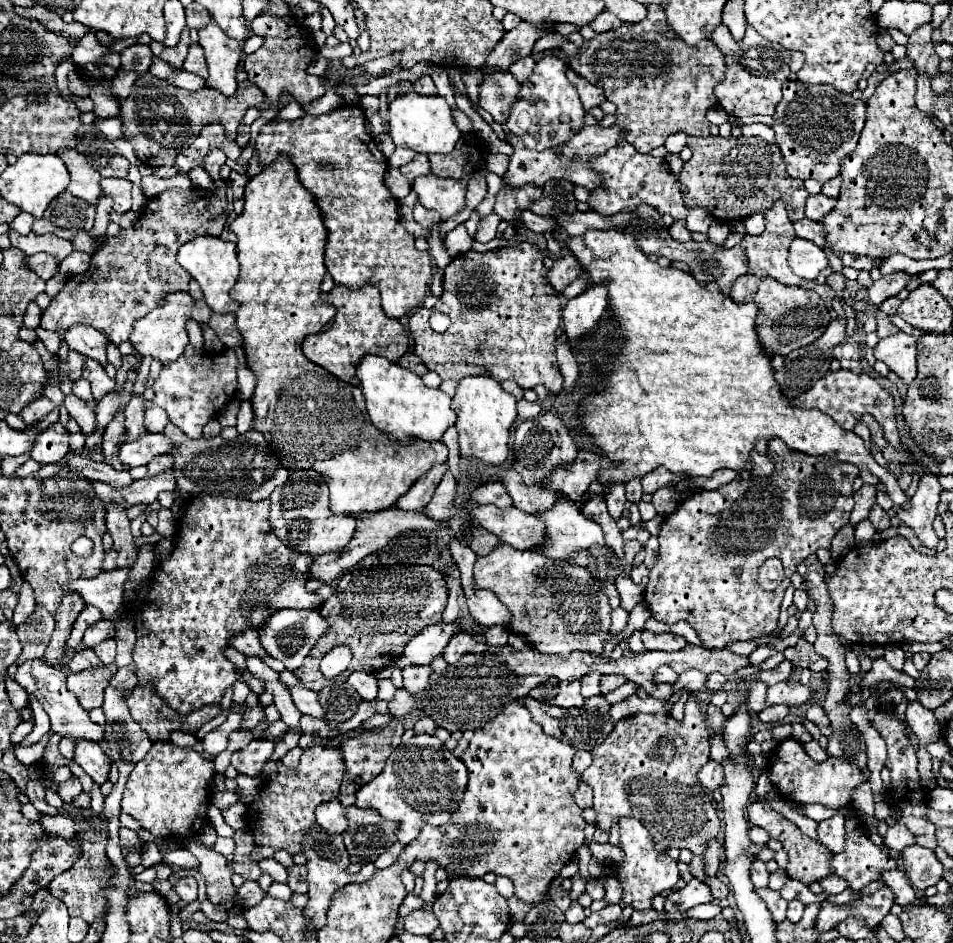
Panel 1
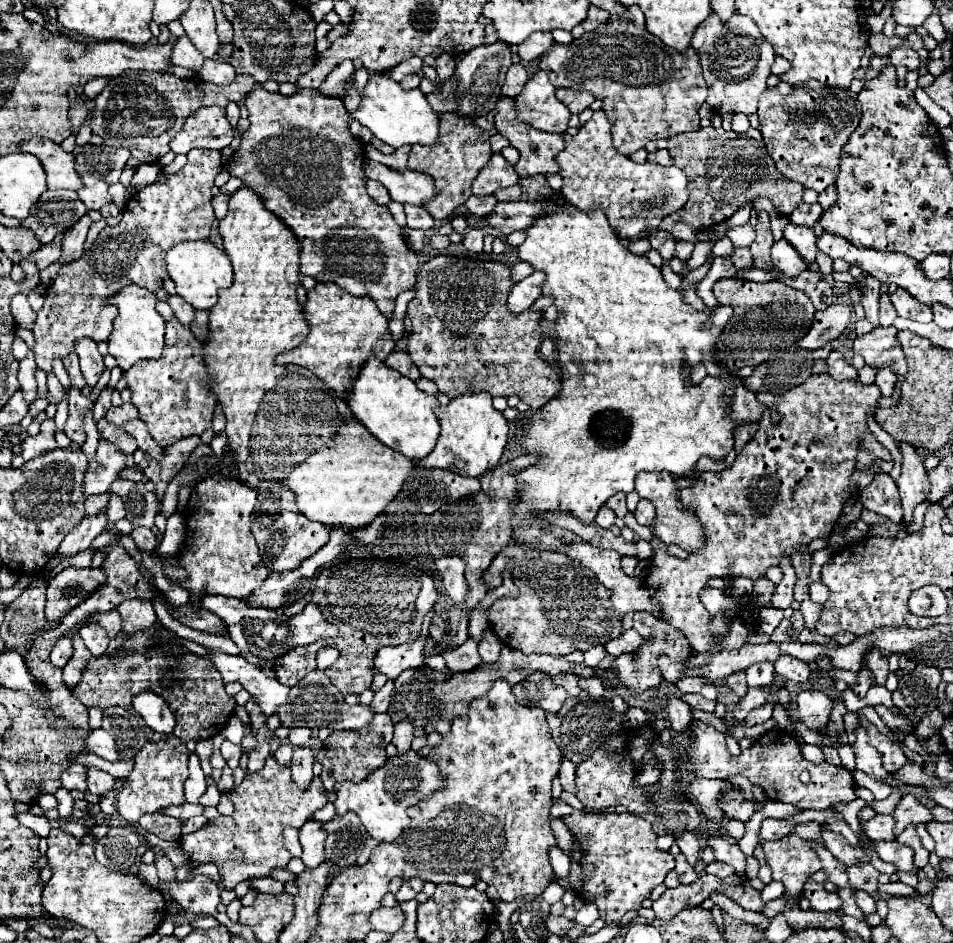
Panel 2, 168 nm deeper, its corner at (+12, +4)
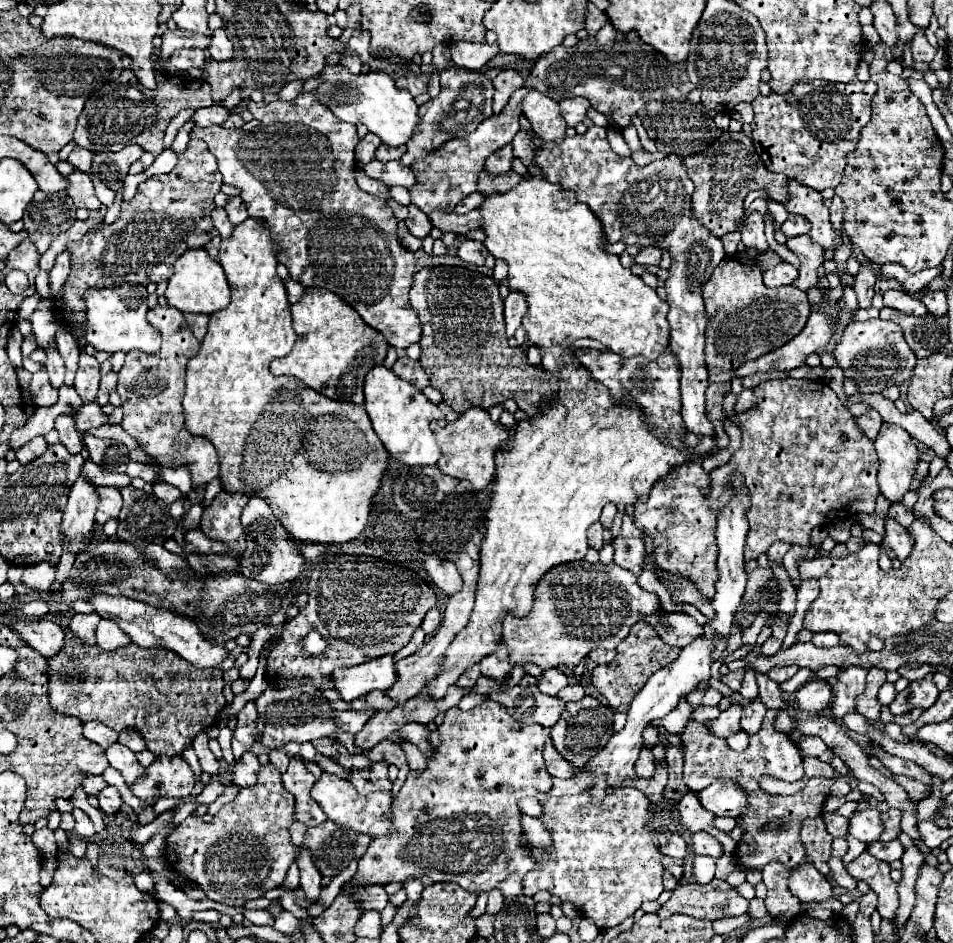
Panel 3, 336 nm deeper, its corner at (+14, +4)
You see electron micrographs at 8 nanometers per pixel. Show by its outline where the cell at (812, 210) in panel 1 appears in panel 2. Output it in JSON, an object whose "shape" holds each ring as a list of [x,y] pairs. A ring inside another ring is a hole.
{"shape":[[[801,203],[791,215],[789,215],[789,221],[795,225],[803,225],[803,227],[815,227],[819,217],[821,217],[823,209],[815,203],[815,205],[807,205],[807,203]]]}

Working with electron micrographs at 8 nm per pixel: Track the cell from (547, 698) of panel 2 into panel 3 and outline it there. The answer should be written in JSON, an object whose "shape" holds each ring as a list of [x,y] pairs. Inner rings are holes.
{"shape":[[[525,675],[513,689],[491,693],[489,697],[505,705],[509,713],[513,713],[513,719],[521,723],[539,723],[543,727],[555,725],[565,709],[565,701],[541,693],[537,679],[531,675]]]}

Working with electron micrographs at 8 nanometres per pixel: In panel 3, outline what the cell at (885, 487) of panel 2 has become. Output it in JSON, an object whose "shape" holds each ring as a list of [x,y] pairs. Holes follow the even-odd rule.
{"shape":[[[885,517],[885,537],[883,537],[881,545],[887,547],[887,549],[891,549],[903,561],[911,553],[913,539],[907,535],[905,527],[901,527],[891,517]]]}

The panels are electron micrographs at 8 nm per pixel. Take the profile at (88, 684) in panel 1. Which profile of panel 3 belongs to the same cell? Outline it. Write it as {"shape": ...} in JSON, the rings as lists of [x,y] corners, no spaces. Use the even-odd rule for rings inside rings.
{"shape":[[[75,613],[71,623],[69,623],[69,629],[73,633],[73,637],[83,643],[83,645],[95,645],[93,641],[93,629],[97,627],[97,621],[101,621],[101,617],[97,617],[97,613],[89,613],[89,615],[83,615],[83,613]]]}

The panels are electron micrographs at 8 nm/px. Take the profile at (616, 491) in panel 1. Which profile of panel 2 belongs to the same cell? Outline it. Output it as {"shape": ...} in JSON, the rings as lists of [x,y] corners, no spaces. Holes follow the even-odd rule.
{"shape":[[[603,505],[601,509],[599,509],[599,513],[597,513],[597,517],[595,517],[595,523],[599,525],[599,527],[603,527],[603,529],[609,529],[613,523],[615,523],[615,513],[607,507],[607,505]]]}

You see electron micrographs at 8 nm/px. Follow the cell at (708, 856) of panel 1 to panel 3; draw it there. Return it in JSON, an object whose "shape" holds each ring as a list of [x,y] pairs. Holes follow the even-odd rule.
{"shape":[[[671,835],[669,843],[665,847],[661,847],[661,853],[663,855],[669,855],[669,857],[677,857],[677,859],[683,859],[687,855],[687,843],[681,835]]]}

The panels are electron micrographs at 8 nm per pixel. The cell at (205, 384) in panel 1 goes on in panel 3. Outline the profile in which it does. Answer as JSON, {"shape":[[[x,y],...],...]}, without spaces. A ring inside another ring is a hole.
{"shape":[[[153,307],[147,313],[149,323],[157,327],[163,335],[161,351],[155,355],[129,351],[125,355],[125,365],[121,367],[117,393],[123,399],[123,427],[129,435],[139,439],[141,449],[151,455],[155,461],[167,467],[187,463],[193,475],[193,487],[207,485],[213,477],[219,475],[219,455],[217,449],[207,441],[207,437],[199,437],[187,431],[185,413],[183,413],[183,393],[185,393],[185,373],[187,361],[197,355],[199,341],[193,337],[183,313],[175,307]]]}

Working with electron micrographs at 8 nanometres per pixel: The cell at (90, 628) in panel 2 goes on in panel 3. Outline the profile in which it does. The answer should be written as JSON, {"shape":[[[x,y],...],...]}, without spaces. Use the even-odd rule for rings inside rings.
{"shape":[[[101,619],[97,625],[97,631],[95,631],[95,641],[103,651],[113,651],[121,645],[127,645],[131,641],[131,637],[125,635],[125,631],[121,631],[115,621]]]}

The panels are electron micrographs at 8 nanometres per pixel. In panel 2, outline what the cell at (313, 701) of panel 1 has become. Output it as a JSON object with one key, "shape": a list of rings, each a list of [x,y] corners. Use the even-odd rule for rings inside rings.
{"shape":[[[207,649],[207,655],[213,667],[223,675],[225,683],[239,682],[245,691],[249,691],[261,705],[265,715],[273,715],[273,711],[287,703],[289,687],[281,685],[277,679],[267,677],[257,665],[247,663],[241,655],[233,657],[223,651]]]}

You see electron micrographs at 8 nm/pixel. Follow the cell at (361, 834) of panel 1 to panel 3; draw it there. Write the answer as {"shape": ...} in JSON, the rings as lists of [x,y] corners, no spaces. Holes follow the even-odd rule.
{"shape":[[[325,821],[319,827],[309,827],[303,845],[313,849],[315,865],[321,875],[339,875],[355,857],[357,833],[335,821]]]}

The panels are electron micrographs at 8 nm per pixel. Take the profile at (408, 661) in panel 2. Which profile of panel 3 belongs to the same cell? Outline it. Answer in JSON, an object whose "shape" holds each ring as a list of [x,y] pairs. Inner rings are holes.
{"shape":[[[383,655],[357,667],[337,669],[333,671],[333,679],[343,701],[353,701],[373,689],[389,689],[397,681],[395,657]]]}

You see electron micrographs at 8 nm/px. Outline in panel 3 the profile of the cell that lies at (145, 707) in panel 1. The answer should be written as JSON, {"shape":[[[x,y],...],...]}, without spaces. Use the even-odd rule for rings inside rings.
{"shape":[[[65,625],[63,629],[65,649],[59,653],[59,657],[49,659],[49,699],[51,707],[59,713],[73,715],[83,723],[97,719],[115,731],[121,731],[123,727],[137,729],[145,737],[151,753],[165,753],[173,757],[181,755],[181,751],[191,745],[195,735],[213,727],[215,715],[225,707],[225,697],[221,693],[221,687],[225,685],[223,679],[213,673],[205,675],[203,669],[189,665],[189,661],[177,657],[177,653],[169,653],[169,649],[141,649],[133,643],[111,653],[97,649],[97,645],[77,649],[77,645],[73,645],[73,637],[69,637],[69,629]]]}

